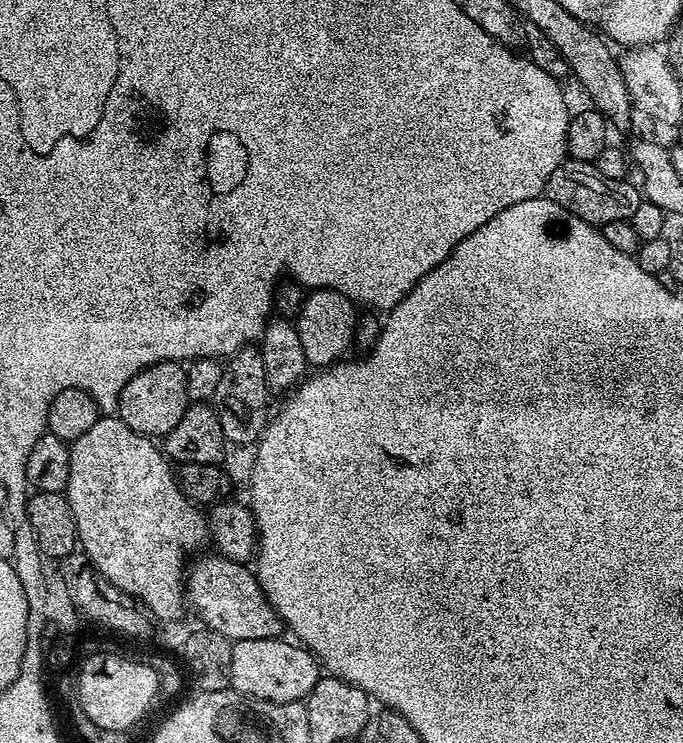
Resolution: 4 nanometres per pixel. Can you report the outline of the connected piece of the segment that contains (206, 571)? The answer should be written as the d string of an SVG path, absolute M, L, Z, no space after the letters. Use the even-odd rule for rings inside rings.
M215 558L200 560L196 568L189 567L186 572L186 600L196 607L200 624L215 632L221 632L227 640L253 640L254 638L277 639L285 631L283 620L269 605L266 594L260 590L251 567L233 560Z

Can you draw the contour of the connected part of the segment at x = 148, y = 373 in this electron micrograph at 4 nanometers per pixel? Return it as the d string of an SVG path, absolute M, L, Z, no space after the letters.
M167 360L166 362L151 364L150 367L134 374L134 378L130 378L130 382L126 382L120 395L118 415L122 422L126 422L126 426L130 426L130 430L149 438L163 438L167 436L170 430L174 430L174 426L178 426L178 422L182 422L182 414L186 414L189 403L185 365L175 360Z

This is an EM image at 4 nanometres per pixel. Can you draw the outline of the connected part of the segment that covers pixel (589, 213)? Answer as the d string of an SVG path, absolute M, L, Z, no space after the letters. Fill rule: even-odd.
M568 158L554 170L554 174L550 174L550 182L546 182L544 191L549 200L562 206L562 210L570 210L570 214L582 218L582 222L599 226L606 222L631 220L634 210L638 210L641 189L628 183L627 179L609 182L597 172L595 163Z

